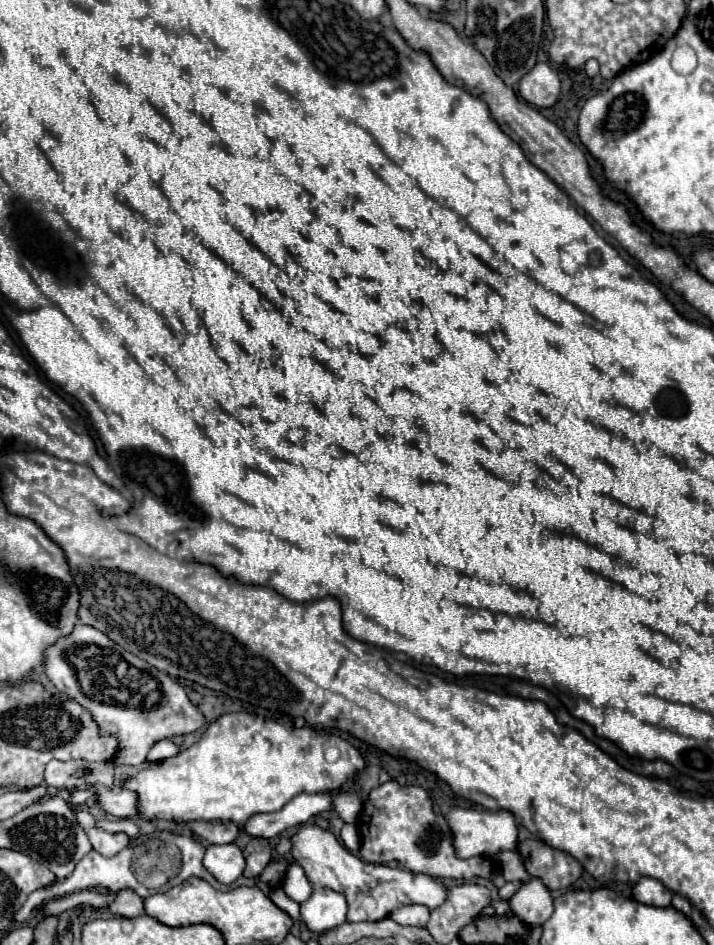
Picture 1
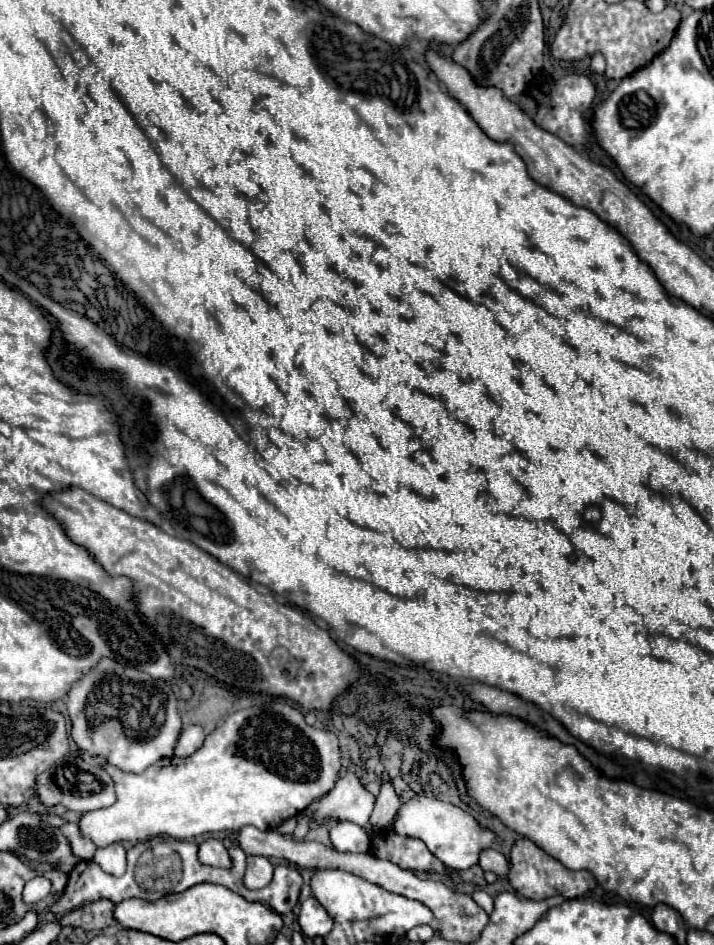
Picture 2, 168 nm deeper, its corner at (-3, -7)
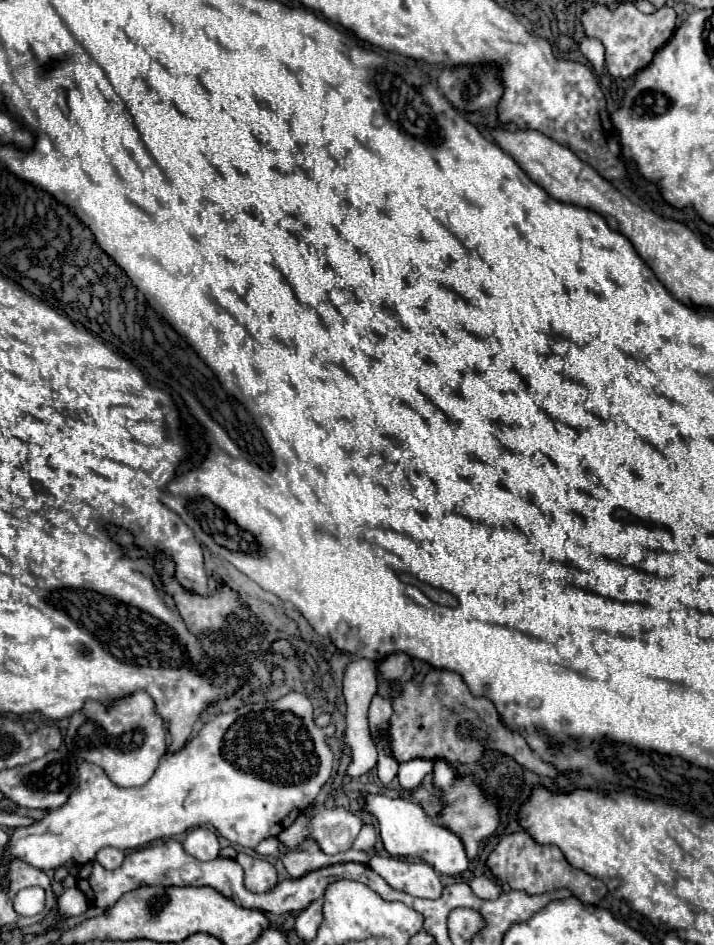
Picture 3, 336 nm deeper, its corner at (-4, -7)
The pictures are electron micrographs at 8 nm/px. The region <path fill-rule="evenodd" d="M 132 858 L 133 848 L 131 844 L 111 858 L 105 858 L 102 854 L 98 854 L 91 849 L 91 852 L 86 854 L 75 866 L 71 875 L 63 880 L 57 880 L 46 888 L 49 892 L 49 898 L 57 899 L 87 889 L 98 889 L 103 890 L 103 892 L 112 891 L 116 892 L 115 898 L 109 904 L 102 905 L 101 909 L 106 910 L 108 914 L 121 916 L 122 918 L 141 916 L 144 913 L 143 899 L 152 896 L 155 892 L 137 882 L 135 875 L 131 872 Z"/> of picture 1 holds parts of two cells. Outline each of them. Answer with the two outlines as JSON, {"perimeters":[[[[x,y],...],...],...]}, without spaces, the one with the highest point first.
{"perimeters":[[[[131,844],[111,858],[105,858],[102,854],[98,854],[95,850],[91,849],[91,852],[86,854],[85,857],[79,861],[77,866],[75,866],[71,875],[63,880],[57,880],[55,883],[51,884],[51,886],[46,888],[49,892],[49,898],[57,899],[87,889],[98,889],[103,890],[103,892],[119,892],[123,889],[131,889],[141,898],[148,898],[155,892],[154,890],[145,888],[143,884],[137,882],[135,875],[131,872],[132,858],[133,848]]],[[[123,889],[116,892],[115,898],[109,904],[102,905],[101,909],[122,918],[133,918],[143,915],[144,903],[143,898],[133,890]]]]}

